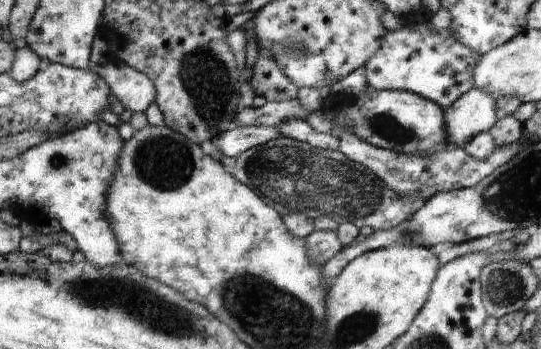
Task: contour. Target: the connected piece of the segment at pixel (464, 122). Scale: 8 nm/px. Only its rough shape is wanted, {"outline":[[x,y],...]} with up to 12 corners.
{"outline":[[475,86],[444,110],[449,146],[498,120],[497,97]]}

